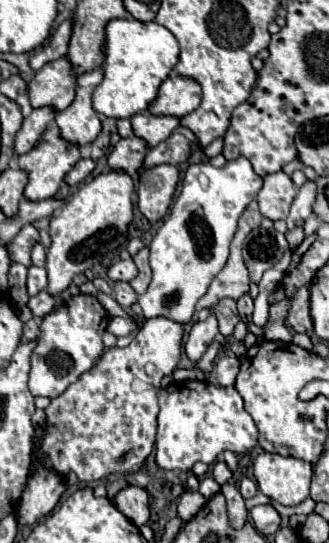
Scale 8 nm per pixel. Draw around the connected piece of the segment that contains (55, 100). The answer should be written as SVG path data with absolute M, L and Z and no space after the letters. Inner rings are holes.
M59 58L43 66L29 82L29 102L33 108L51 106L63 112L75 98L75 76L67 58Z

